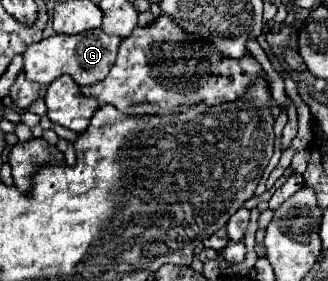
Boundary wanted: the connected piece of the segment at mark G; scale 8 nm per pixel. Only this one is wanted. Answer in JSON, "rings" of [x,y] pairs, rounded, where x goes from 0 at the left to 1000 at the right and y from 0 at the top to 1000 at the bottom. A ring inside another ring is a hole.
{"rings":[[[308,103],[259,110],[259,117],[235,117],[235,125],[174,125],[168,117],[76,174],[70,260],[88,288],[125,295],[125,302],[149,302],[155,288],[168,288],[186,267],[216,267],[223,288],[247,310],[284,302],[326,274],[326,260],[345,238],[345,217],[357,203],[363,153],[369,153],[363,132],[332,132]]]}

